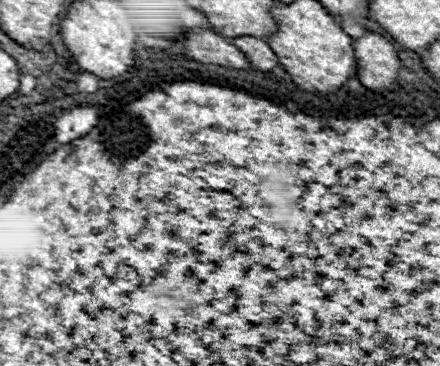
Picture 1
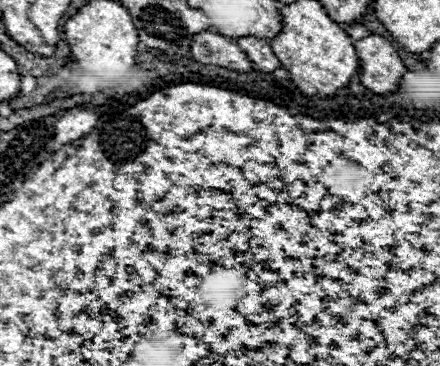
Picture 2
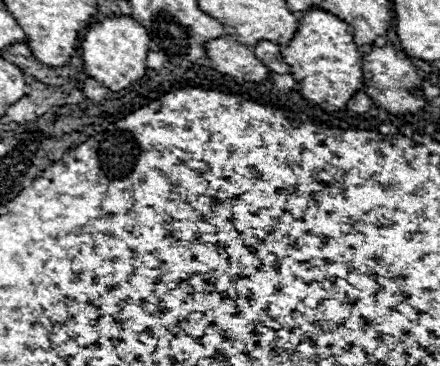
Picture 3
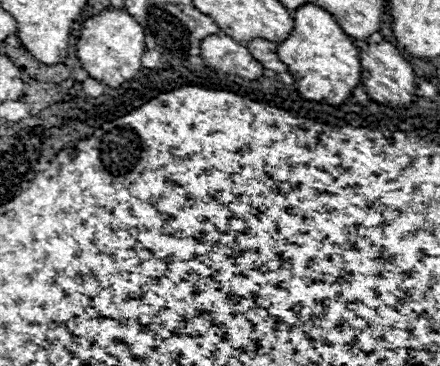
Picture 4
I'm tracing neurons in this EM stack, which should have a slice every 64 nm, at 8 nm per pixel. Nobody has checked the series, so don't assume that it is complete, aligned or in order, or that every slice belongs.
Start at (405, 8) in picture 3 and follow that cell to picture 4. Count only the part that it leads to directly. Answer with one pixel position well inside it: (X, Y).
(429, 17)

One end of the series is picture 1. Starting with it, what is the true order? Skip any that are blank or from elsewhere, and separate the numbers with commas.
1, 2, 4, 3

